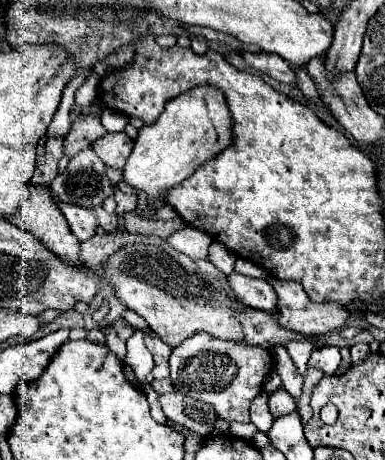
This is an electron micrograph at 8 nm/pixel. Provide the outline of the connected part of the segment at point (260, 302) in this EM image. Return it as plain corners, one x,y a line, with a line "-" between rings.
232,271
228,275
230,287
234,289
236,297
254,309
262,309
262,311
276,311
278,305
278,297
274,287
266,281
266,279
256,279
256,277
248,277
248,275
240,275
236,271

